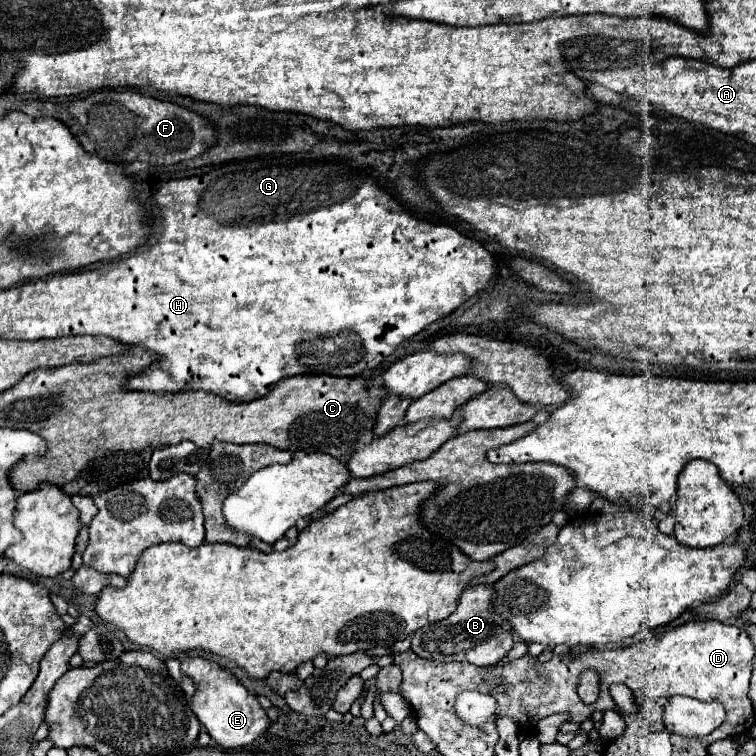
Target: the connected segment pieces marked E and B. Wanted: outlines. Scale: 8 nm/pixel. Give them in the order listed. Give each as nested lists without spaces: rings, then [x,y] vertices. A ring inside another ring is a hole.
[[[194,656],[182,662],[182,672],[196,680],[196,692],[190,700],[190,708],[218,746],[226,750],[242,748],[268,730],[270,718],[266,716],[266,710],[260,706],[258,698],[252,696],[228,670],[220,668],[216,662]]]
[[[486,584],[470,586],[448,618],[428,624],[412,634],[412,650],[428,660],[464,660],[476,666],[498,664],[514,646],[512,624],[496,616],[494,610],[494,588]]]

